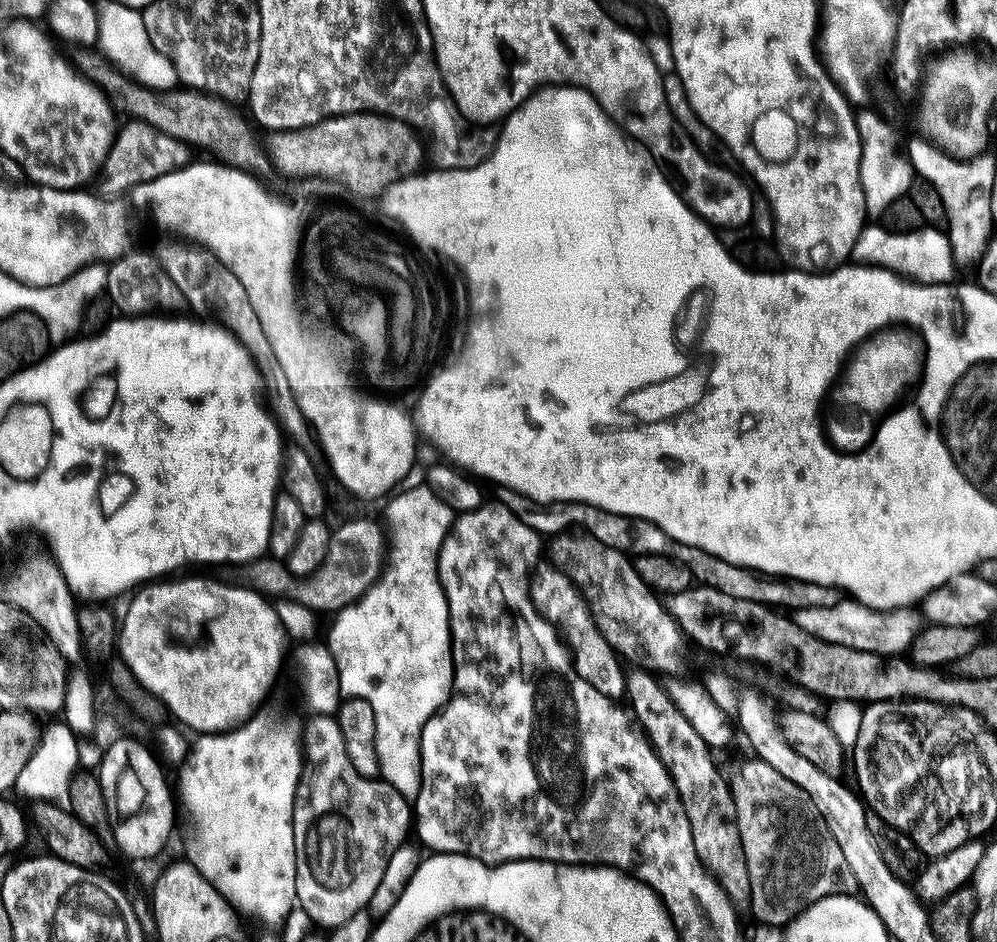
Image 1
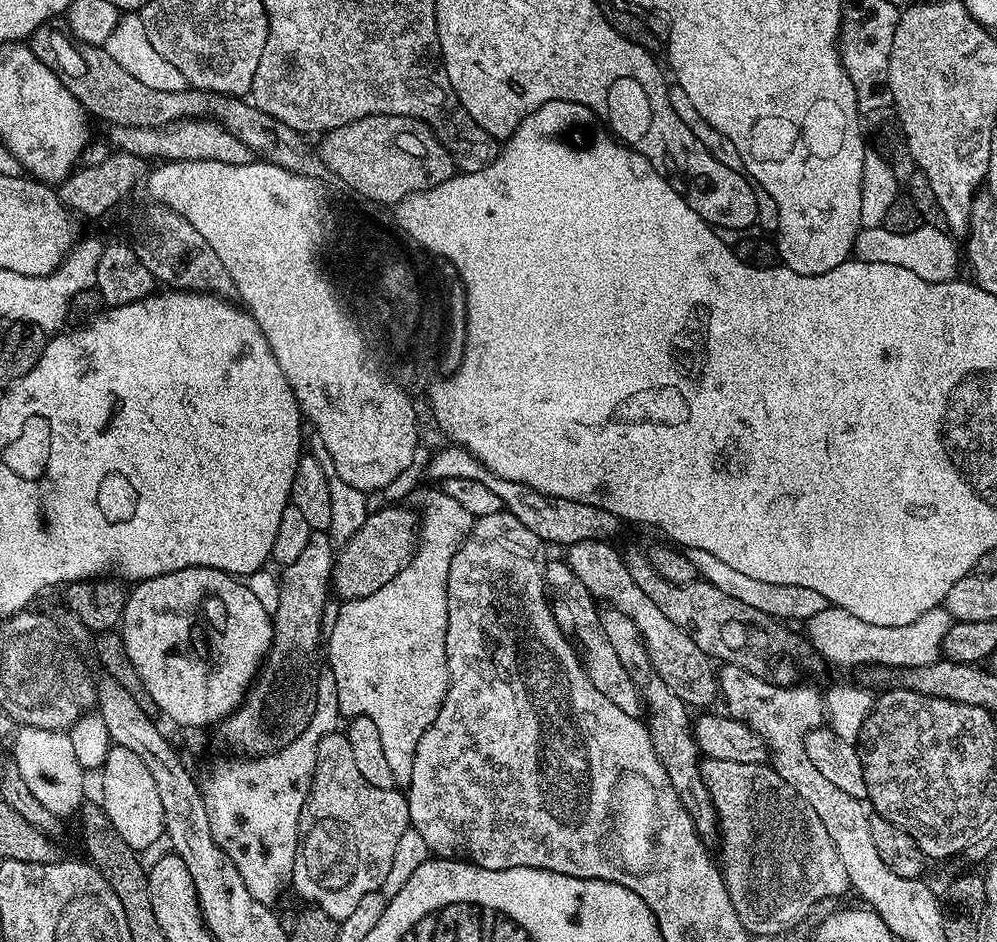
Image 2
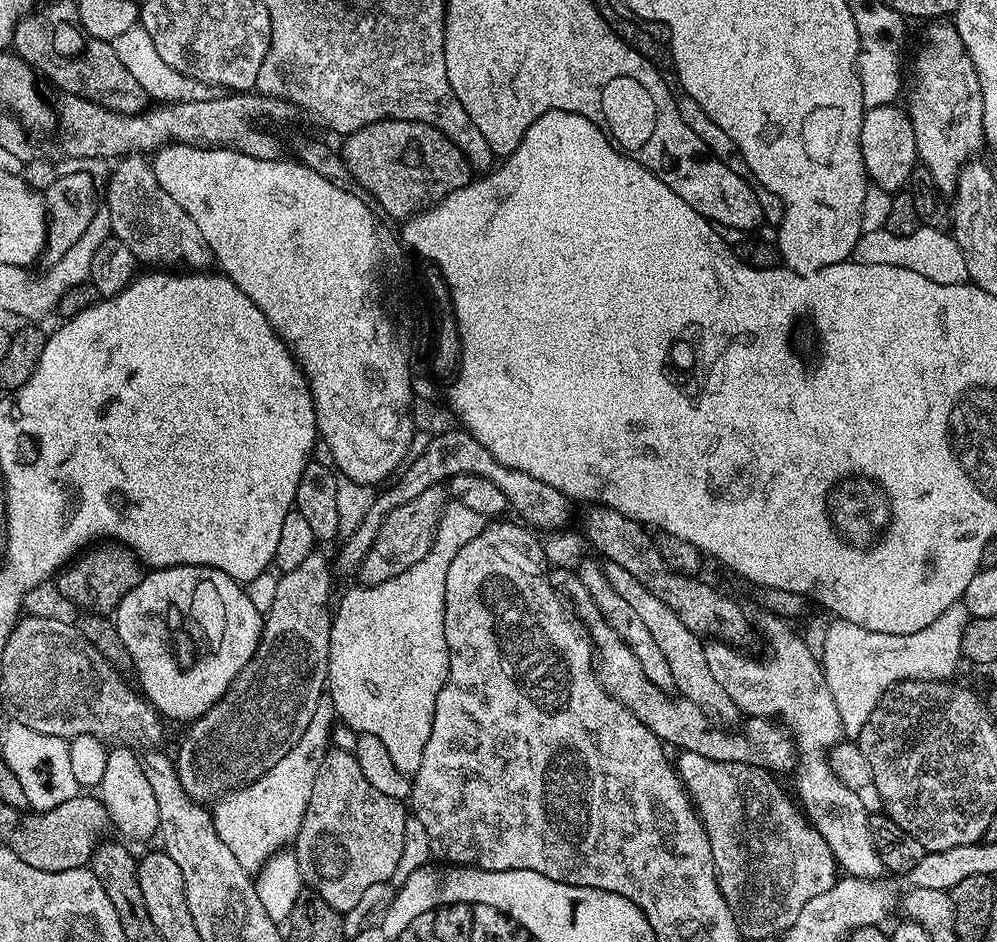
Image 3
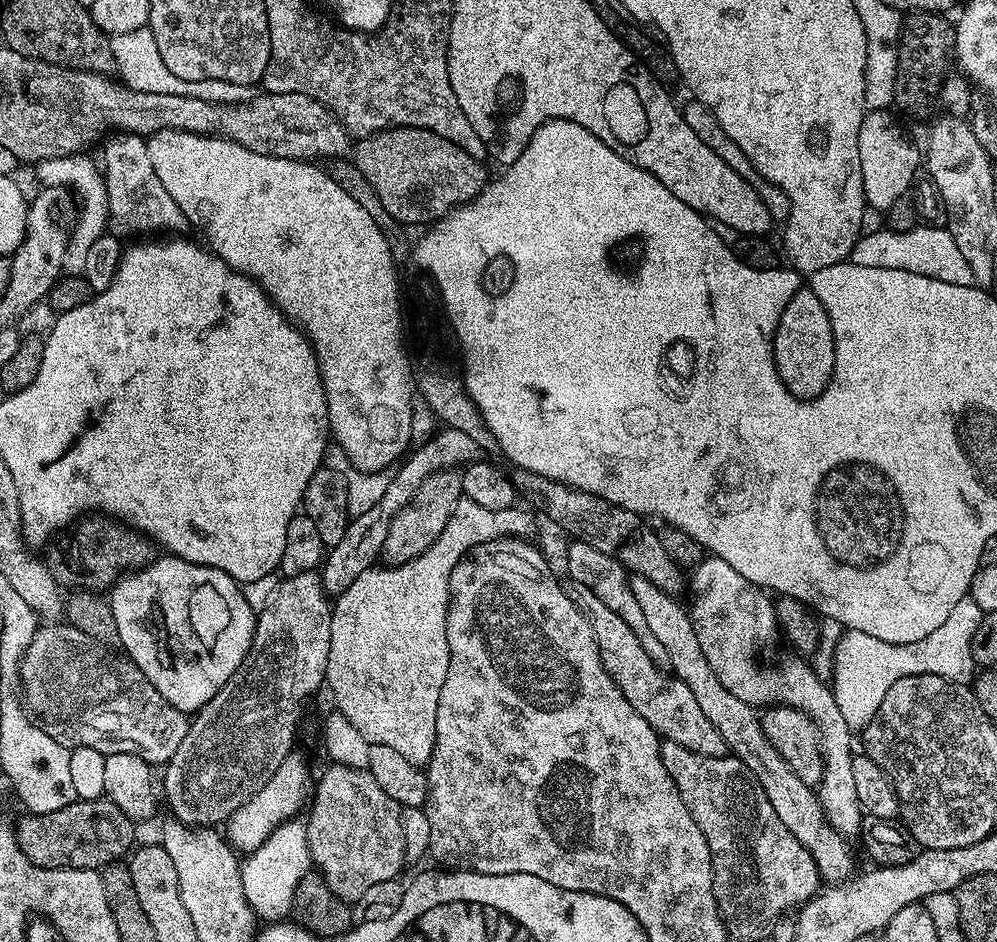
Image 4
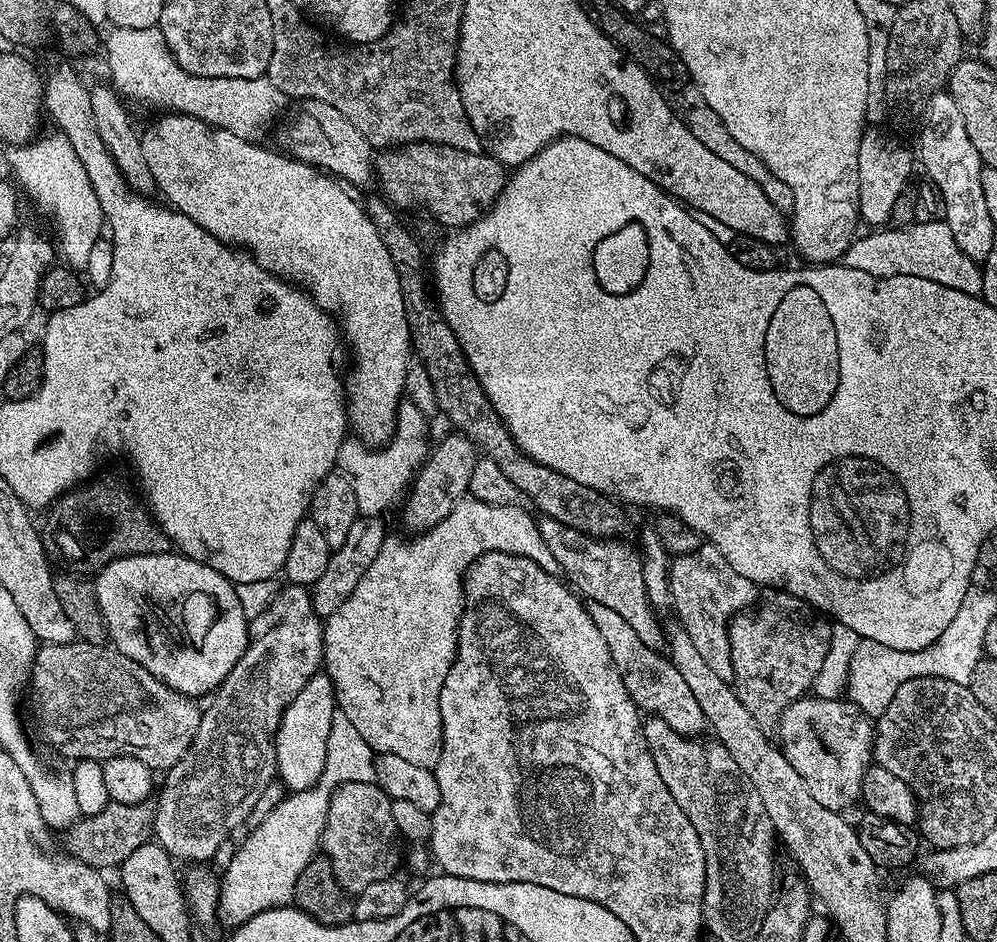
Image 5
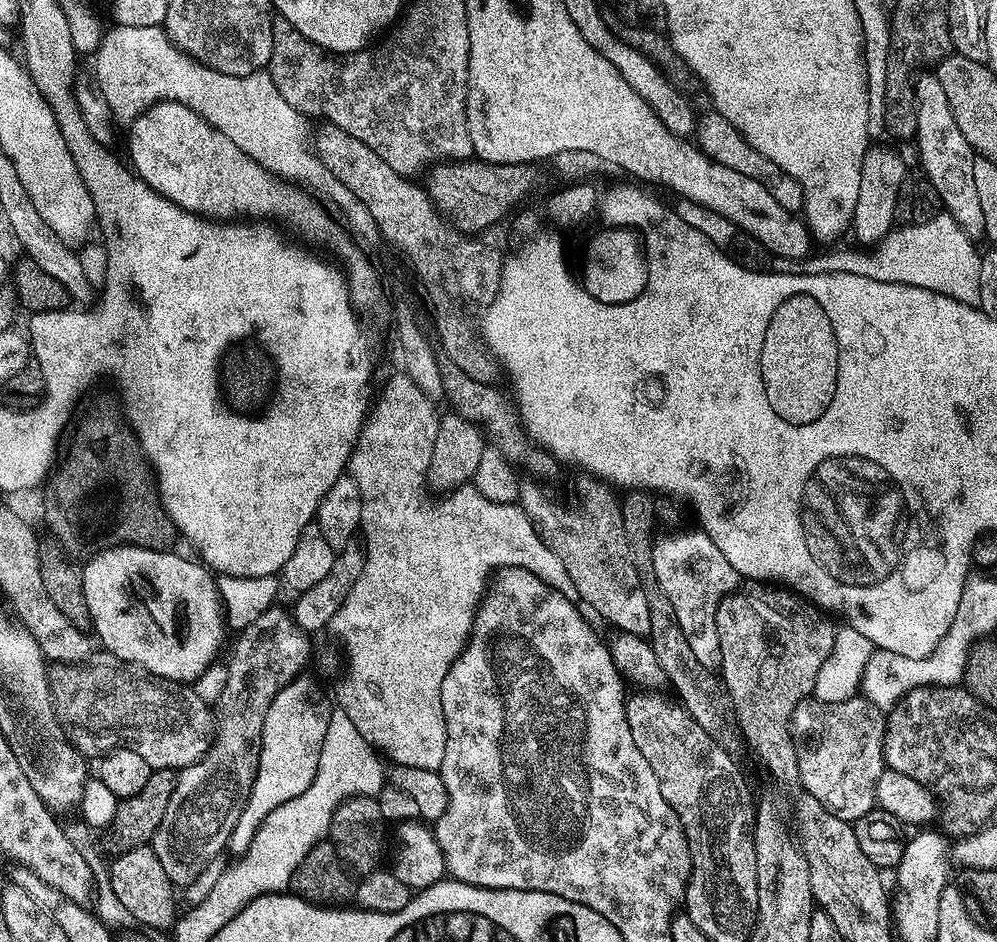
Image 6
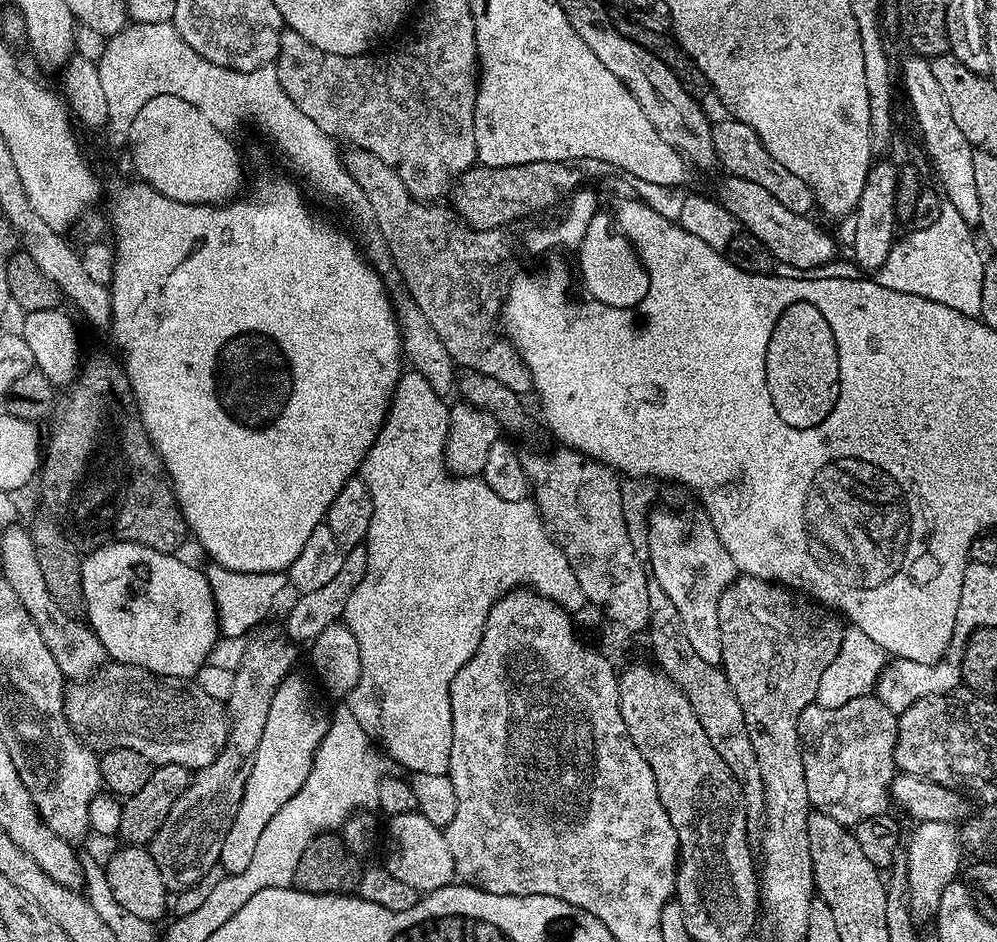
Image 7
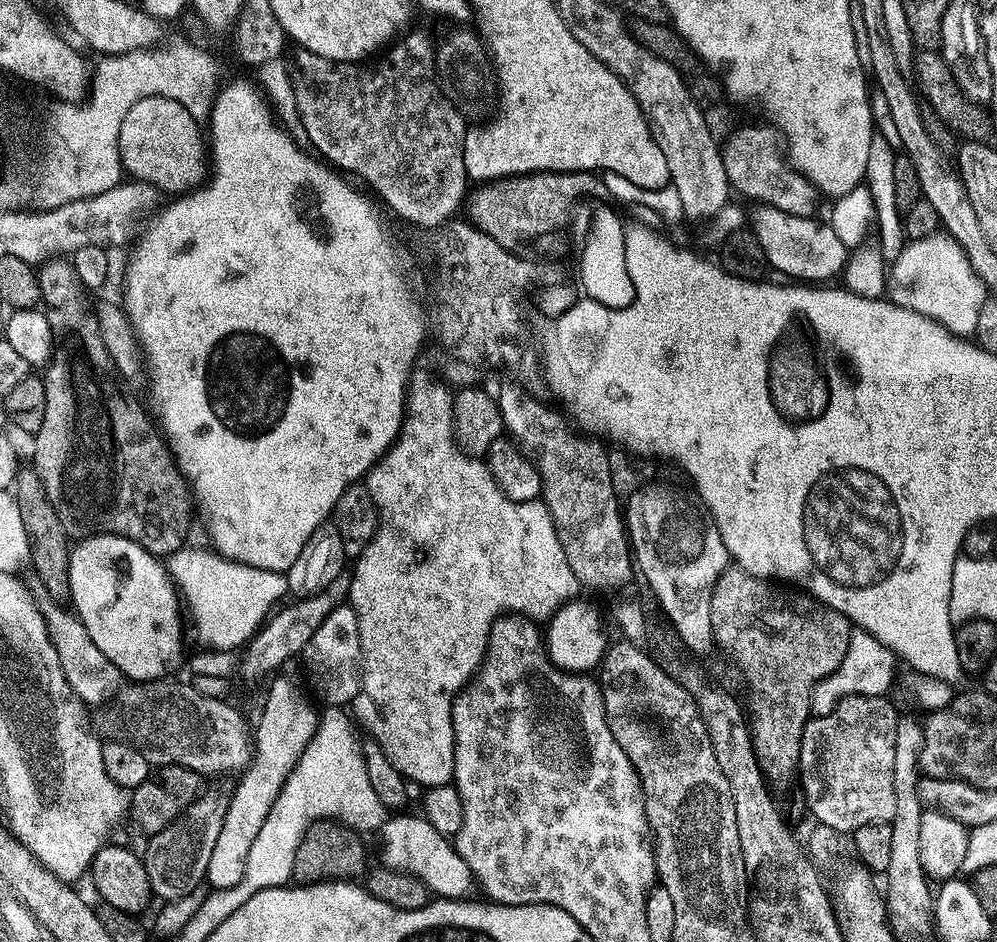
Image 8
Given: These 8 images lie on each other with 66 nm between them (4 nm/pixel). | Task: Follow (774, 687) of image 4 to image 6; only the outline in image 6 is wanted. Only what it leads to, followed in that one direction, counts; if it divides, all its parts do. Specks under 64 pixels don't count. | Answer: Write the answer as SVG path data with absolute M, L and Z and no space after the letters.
M703 530L688 531L676 535L668 534L665 535L668 536L665 540L660 538L655 541L654 567L661 592L670 598L678 625L685 635L688 644L687 655L692 660L696 659L702 667L716 670L720 666L716 621L718 606L725 596L731 596L741 587L742 577L736 573L734 566L730 566L730 562L726 562L722 550L714 546L714 542Z

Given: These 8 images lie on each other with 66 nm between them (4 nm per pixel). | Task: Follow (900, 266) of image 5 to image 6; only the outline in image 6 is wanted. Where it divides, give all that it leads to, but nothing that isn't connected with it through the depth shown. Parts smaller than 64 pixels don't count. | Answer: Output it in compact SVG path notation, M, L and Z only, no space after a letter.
M941 214L934 217L930 222L915 222L896 226L891 232L885 234L875 246L867 250L861 250L859 247L848 248L845 252L832 252L836 250L820 250L817 256L811 255L803 261L791 260L785 256L775 257L774 271L778 274L798 274L803 271L806 276L814 274L862 274L862 278L874 278L874 282L894 282L895 284L909 284L910 286L922 286L926 290L934 290L946 294L963 304L979 305L979 287L981 285L980 265L981 253L976 252L973 237L967 236L954 222L954 218L947 214Z

